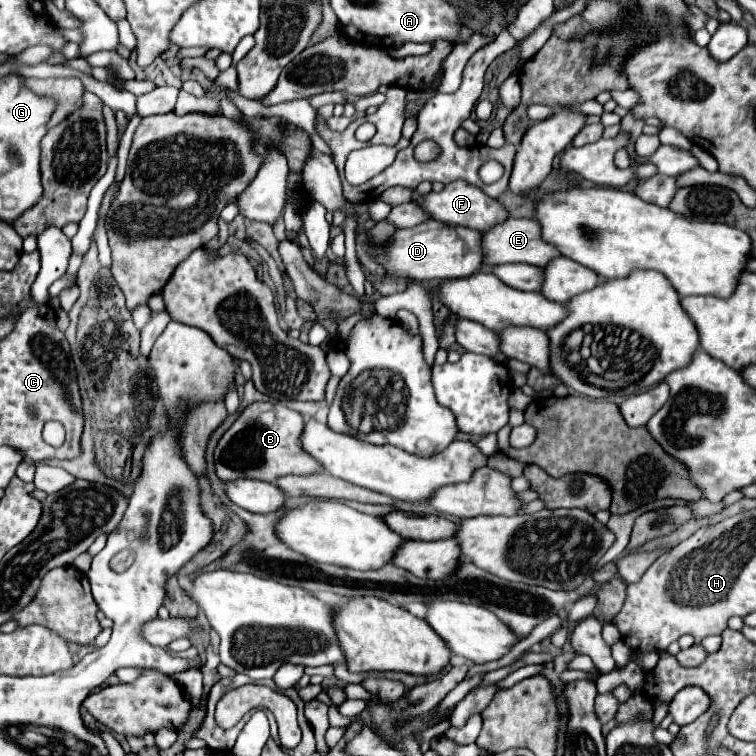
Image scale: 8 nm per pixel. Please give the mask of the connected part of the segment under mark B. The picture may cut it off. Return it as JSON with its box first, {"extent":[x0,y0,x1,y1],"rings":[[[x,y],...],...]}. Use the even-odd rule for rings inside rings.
{"extent":[215,400,321,482],"rings":[[[269,400],[249,404],[215,446],[215,474],[225,482],[235,478],[275,482],[279,476],[287,474],[317,472],[321,464],[311,460],[311,456],[299,448],[299,432],[303,432],[303,424],[305,418],[281,402]]]}

